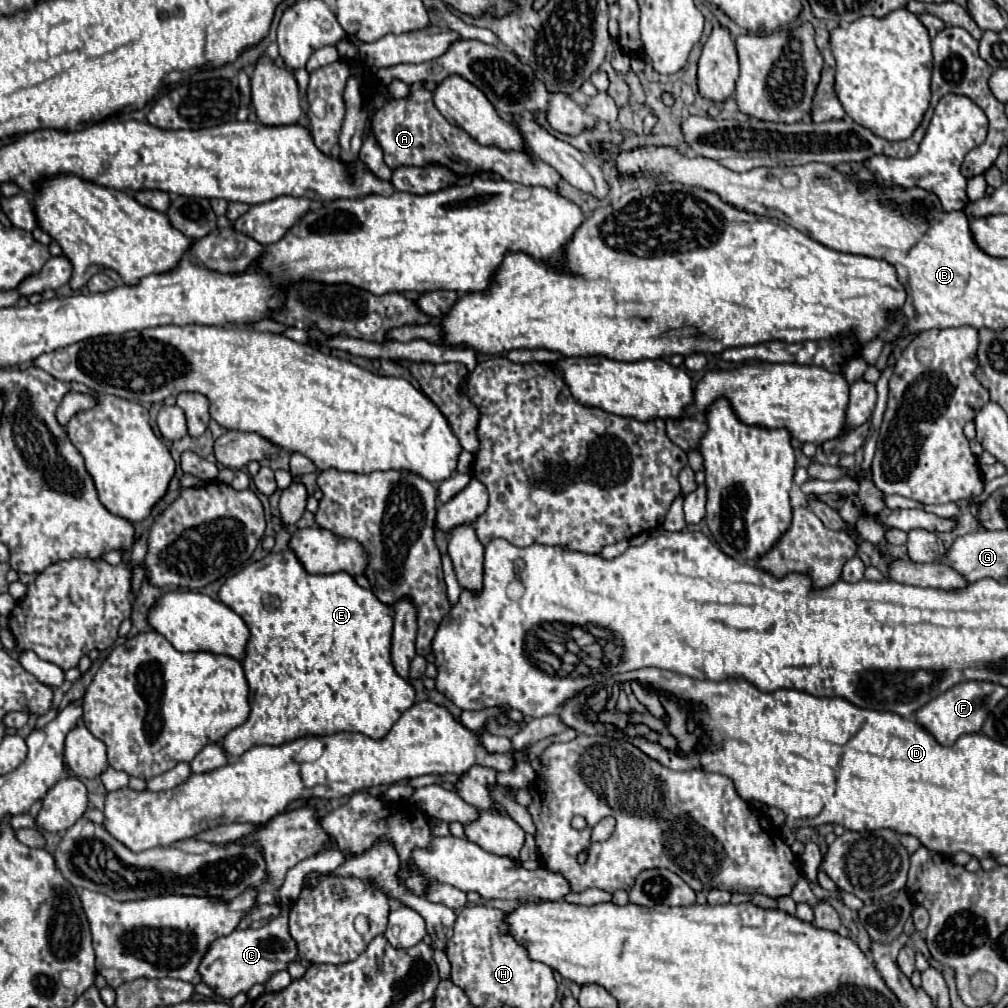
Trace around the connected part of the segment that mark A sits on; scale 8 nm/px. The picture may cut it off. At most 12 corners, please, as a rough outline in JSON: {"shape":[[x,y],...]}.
{"shape":[[423,82],[371,120],[385,164],[557,188],[525,152],[479,146]]}

